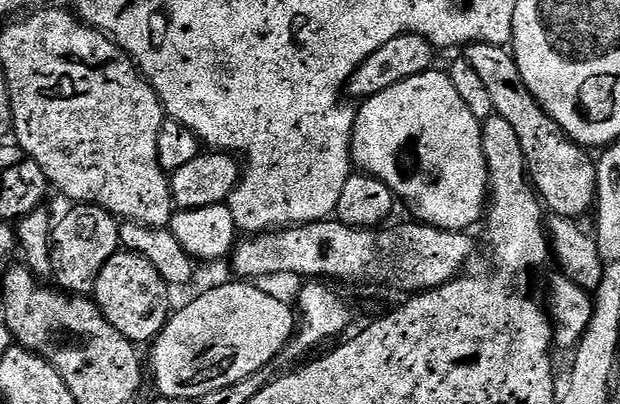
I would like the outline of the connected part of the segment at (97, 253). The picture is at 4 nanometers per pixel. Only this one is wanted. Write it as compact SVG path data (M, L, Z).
M73 203L69 207L54 230L50 249L55 283L63 291L78 296L88 296L93 291L103 267L121 251L120 225L117 217L96 204Z

